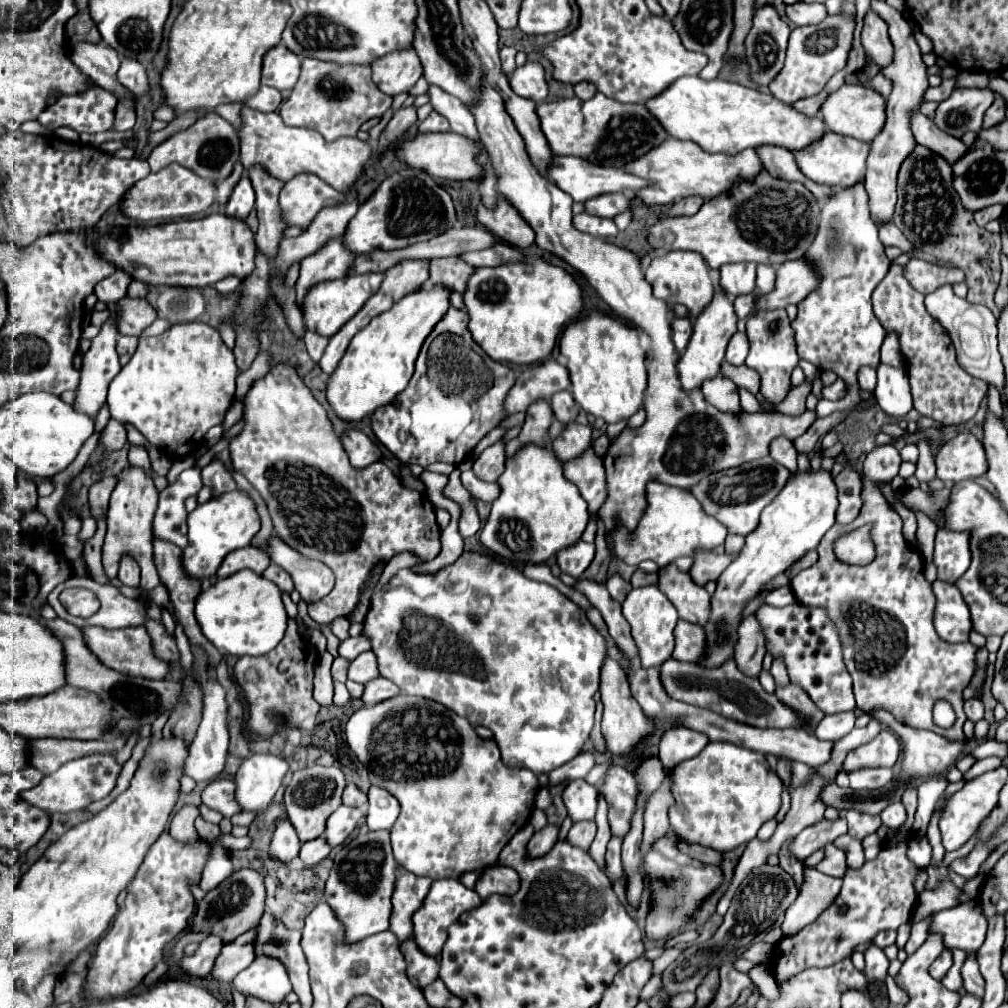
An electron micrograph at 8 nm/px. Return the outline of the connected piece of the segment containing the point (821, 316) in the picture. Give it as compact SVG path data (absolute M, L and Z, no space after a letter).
M863 184L847 188L847 190L837 190L835 196L825 202L825 206L821 210L821 218L819 218L817 238L805 256L807 258L817 256L817 262L821 262L821 274L825 274L825 278L821 280L821 286L817 290L813 290L813 294L809 294L805 298L805 302L799 302L799 306L797 306L799 312L791 324L795 330L797 354L799 354L799 358L819 366L821 370L833 370L847 384L847 396L843 400L837 400L837 402L819 400L817 410L815 410L817 416L829 416L833 412L849 412L849 410L853 410L853 406L857 406L861 402L861 394L859 394L861 388L857 382L857 372L863 366L871 366L871 368L879 366L879 348L887 336L885 328L873 314L871 294L873 294L875 286L885 278L891 262L883 252L883 244L877 238L877 226L869 216L867 194L865 194Z

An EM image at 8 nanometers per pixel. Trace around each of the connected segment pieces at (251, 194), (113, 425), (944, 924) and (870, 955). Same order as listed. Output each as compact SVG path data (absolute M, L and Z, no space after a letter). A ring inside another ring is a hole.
M243 174L237 182L237 186L231 192L231 198L225 206L225 214L229 216L239 216L239 218L247 218L247 214L253 210L255 206L255 190L251 186L251 180L247 174Z
M111 418L107 428L103 430L101 434L101 440L99 440L105 450L117 450L117 448L123 448L127 444L127 430L125 430L125 424Z
M967 902L955 908L935 912L927 932L939 934L943 938L945 948L961 948L971 954L977 952L981 942L985 940L987 920L977 902Z
M869 942L867 950L863 954L865 954L865 976L867 976L867 980L885 980L889 960L883 954L883 950L879 946L875 946L873 942Z

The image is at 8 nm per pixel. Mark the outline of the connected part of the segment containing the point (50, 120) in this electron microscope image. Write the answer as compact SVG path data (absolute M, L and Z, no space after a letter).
M85 90L73 96L61 96L57 104L45 108L37 122L53 130L57 126L69 126L75 132L107 132L115 122L117 98L107 90Z

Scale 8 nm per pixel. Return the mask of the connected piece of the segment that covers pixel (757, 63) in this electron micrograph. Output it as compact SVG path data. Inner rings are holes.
M771 4L757 8L753 28L747 36L747 62L751 78L759 84L769 84L785 62L789 26L781 20Z

